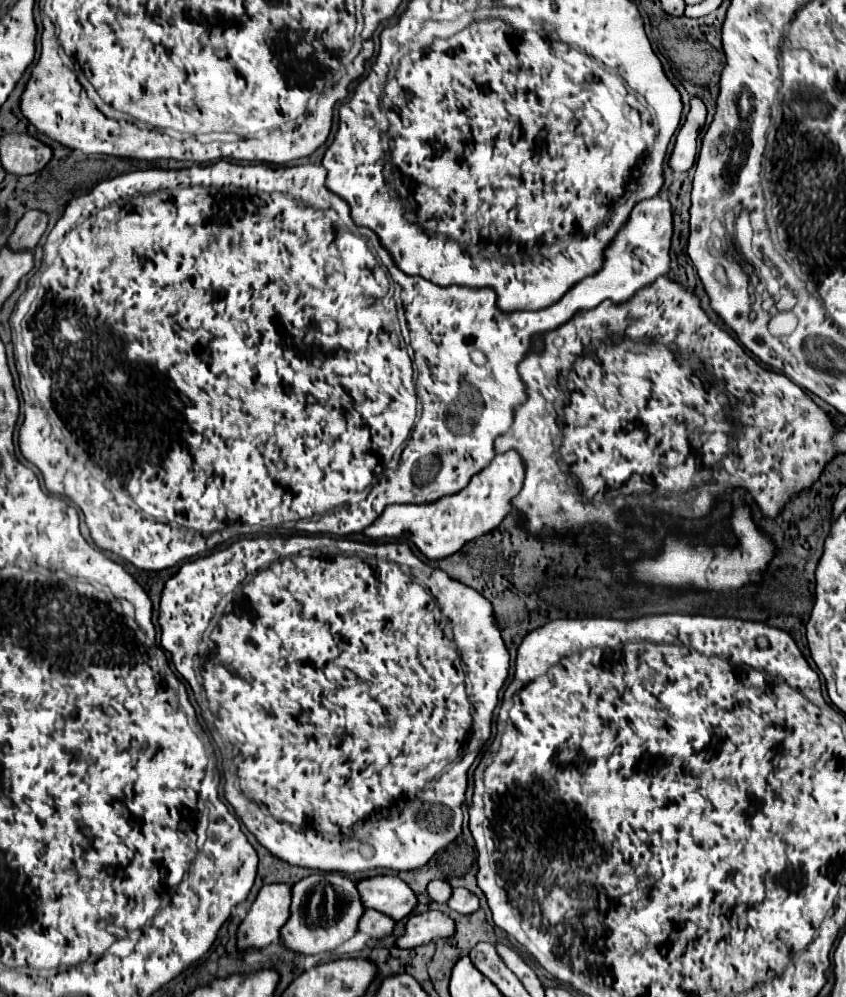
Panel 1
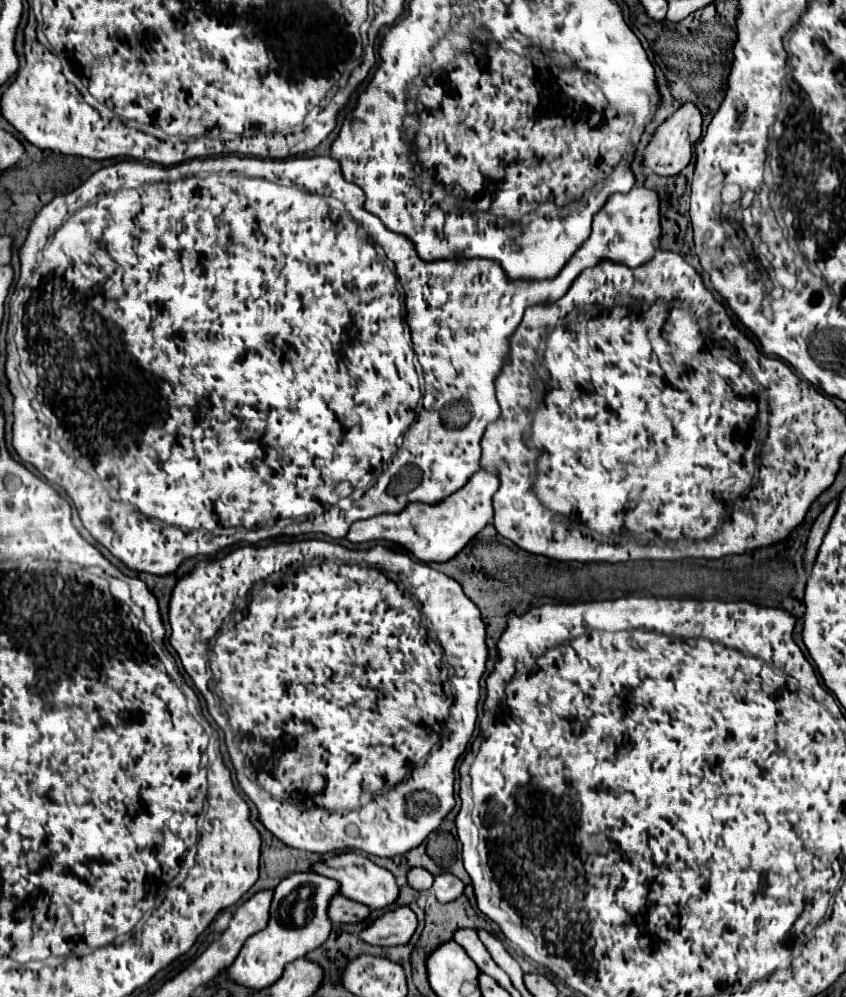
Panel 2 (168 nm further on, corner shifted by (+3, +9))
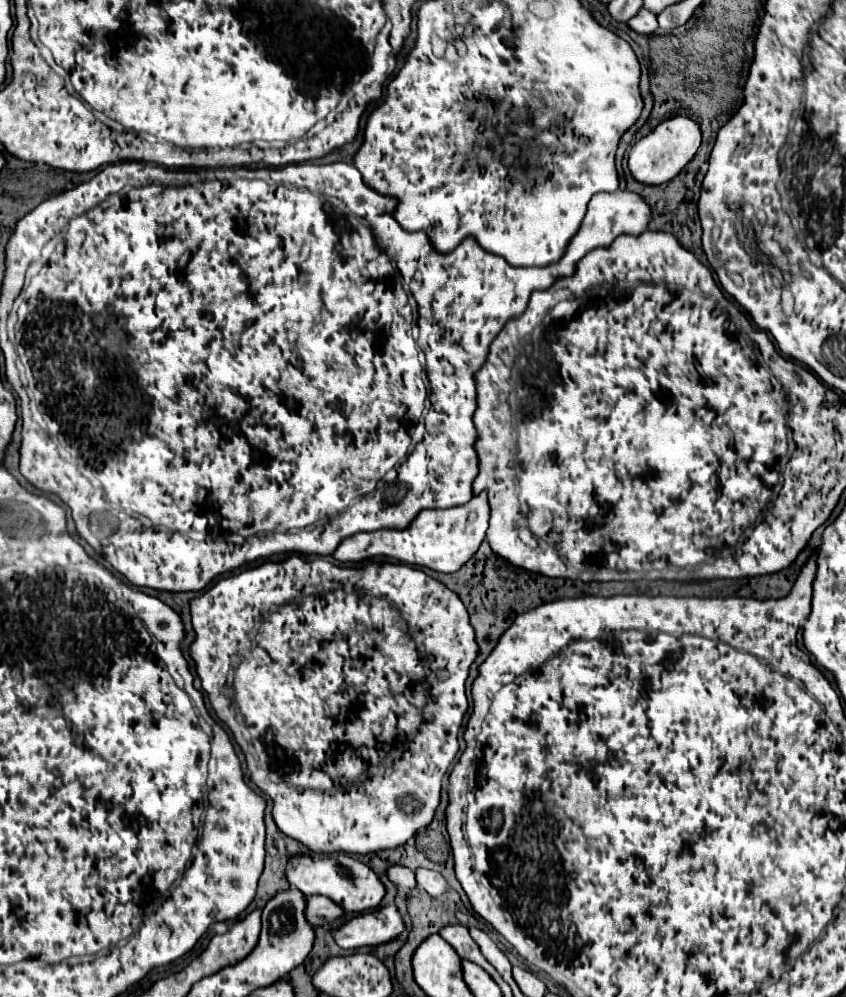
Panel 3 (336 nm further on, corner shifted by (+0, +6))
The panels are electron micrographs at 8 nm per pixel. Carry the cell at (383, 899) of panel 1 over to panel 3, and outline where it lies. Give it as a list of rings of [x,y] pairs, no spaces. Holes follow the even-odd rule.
[[[338,853],[334,857],[332,855],[294,855],[294,857],[290,857],[284,873],[286,873],[288,883],[292,887],[300,889],[300,893],[324,895],[324,897],[332,899],[336,905],[340,905],[346,913],[372,911],[380,905],[380,901],[386,893],[378,875],[368,865],[364,865],[362,861],[358,861],[350,855],[344,855],[344,853]],[[340,867],[348,867],[352,871],[352,877],[348,879],[348,877],[340,875]]]

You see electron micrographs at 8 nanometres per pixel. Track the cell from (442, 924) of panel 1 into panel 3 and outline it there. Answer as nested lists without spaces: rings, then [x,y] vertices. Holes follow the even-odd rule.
[[[386,905],[370,913],[352,917],[350,921],[334,929],[332,937],[336,945],[340,945],[342,949],[358,949],[366,945],[376,947],[400,935],[402,929],[404,929],[404,923],[396,905]]]

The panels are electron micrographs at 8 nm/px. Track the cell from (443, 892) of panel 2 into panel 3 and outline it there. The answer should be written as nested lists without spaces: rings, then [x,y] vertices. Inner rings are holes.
[[[418,867],[418,869],[414,869],[414,873],[416,873],[418,887],[422,887],[432,897],[442,895],[446,891],[446,887],[448,887],[446,881],[444,881],[444,877],[438,871],[430,871],[430,869]]]

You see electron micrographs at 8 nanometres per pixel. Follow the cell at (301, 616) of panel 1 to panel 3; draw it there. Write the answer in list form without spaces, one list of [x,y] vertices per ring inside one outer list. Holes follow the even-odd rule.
[[[292,555],[284,563],[264,563],[260,567],[246,569],[242,573],[220,579],[218,585],[214,585],[204,595],[190,601],[190,613],[192,613],[192,625],[196,631],[196,641],[190,645],[190,655],[196,661],[196,671],[202,681],[202,689],[208,693],[210,705],[216,711],[216,715],[230,727],[236,743],[240,745],[246,757],[252,781],[274,801],[272,815],[278,829],[284,835],[304,843],[306,847],[318,853],[336,853],[336,851],[374,853],[380,849],[396,849],[404,845],[410,837],[416,835],[418,829],[426,827],[432,821],[434,809],[440,803],[442,779],[452,759],[458,753],[458,731],[460,731],[464,713],[468,709],[464,683],[470,673],[470,665],[478,655],[474,629],[470,625],[468,611],[464,609],[464,603],[460,601],[460,597],[456,597],[440,581],[404,563],[384,563],[384,565],[372,563],[362,569],[342,569],[320,557],[304,559],[304,557]],[[326,583],[328,585],[332,583],[330,591],[324,591]],[[352,583],[354,583],[354,589],[350,589]],[[272,607],[280,607],[280,609],[272,613],[266,623],[262,623],[256,637],[252,639],[250,653],[238,655],[242,637],[250,633],[260,623],[260,617],[264,617]],[[412,635],[414,635],[414,641],[412,641]],[[416,641],[424,643],[424,651],[428,653],[430,665],[426,665],[426,661],[420,659]],[[428,697],[434,703],[434,711],[426,713],[428,715],[428,721],[426,721],[424,705]],[[260,737],[264,737],[264,741],[260,741]]]

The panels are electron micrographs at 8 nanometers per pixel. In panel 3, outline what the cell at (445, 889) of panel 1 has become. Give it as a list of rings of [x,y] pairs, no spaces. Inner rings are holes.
[[[392,865],[392,867],[388,867],[386,875],[388,875],[388,879],[390,879],[396,887],[400,887],[400,889],[412,889],[412,887],[416,887],[414,871],[408,869],[408,867]]]

